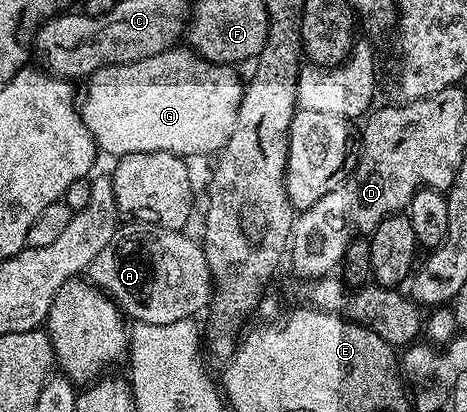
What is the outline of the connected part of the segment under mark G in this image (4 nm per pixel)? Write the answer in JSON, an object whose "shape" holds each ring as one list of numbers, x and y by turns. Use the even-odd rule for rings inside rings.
{"shape":[[183,46,174,48,166,48,161,54,153,54,153,58,141,58,137,62,129,62,128,64,114,64,113,66,105,66,101,70,97,70,92,76,86,77,85,84,87,89,81,92,81,99,78,101,77,107,79,117,85,122,85,126,89,130,89,134,95,139,95,147,100,153,103,152,110,158,118,158,125,154,145,154,146,152,168,152,174,156,184,158,192,158,191,156,207,156,218,154,223,151,223,147,229,142,229,138,233,134,233,126,237,122,237,110,243,101,244,81,239,81,239,76,234,67,225,64,214,64,208,60,200,58,196,53,188,50]]}

